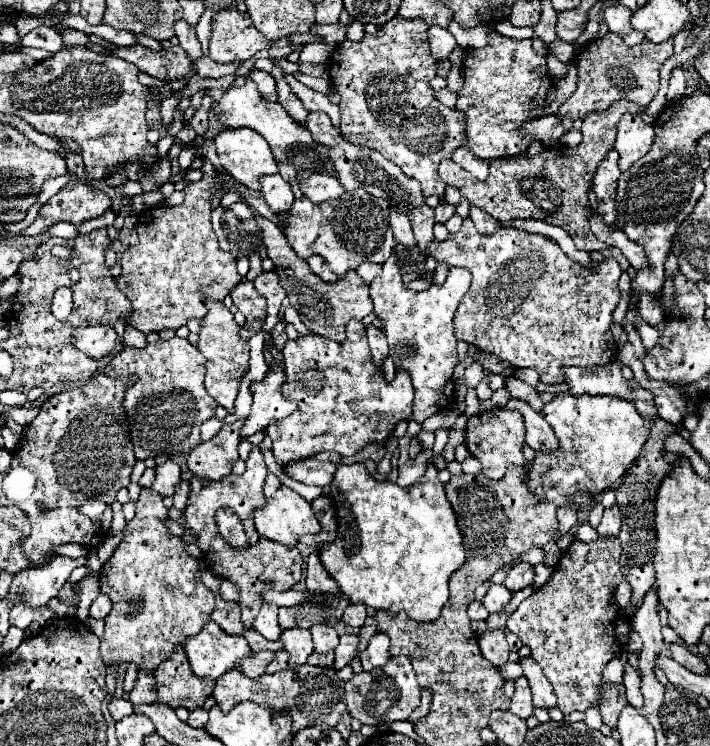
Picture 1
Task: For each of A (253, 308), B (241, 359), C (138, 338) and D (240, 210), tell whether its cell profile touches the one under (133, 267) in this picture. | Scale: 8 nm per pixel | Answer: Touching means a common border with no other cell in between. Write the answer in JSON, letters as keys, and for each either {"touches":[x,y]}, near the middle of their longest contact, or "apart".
{"A":{"touches":[234,287]},"B":{"touches":[205,307]},"C":{"touches":[136,328]},"D":{"touches":[217,238]}}

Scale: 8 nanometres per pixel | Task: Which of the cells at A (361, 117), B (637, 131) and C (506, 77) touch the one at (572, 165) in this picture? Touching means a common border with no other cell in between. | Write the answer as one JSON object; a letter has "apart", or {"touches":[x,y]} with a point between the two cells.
{"A":{"touches":[439,173]},"B":{"touches":[616,129]},"C":{"touches":[507,155]}}

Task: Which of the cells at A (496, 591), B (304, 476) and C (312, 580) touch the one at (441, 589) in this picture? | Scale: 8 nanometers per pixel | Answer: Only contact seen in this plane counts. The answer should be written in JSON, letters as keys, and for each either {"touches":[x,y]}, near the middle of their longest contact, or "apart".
{"A":"apart","B":{"touches":[333,476]},"C":{"touches":[327,571]}}

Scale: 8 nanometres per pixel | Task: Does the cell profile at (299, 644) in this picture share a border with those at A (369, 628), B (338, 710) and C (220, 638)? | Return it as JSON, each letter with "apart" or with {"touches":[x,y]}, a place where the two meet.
{"A":"apart","B":{"touches":[298,664]},"C":"apart"}

